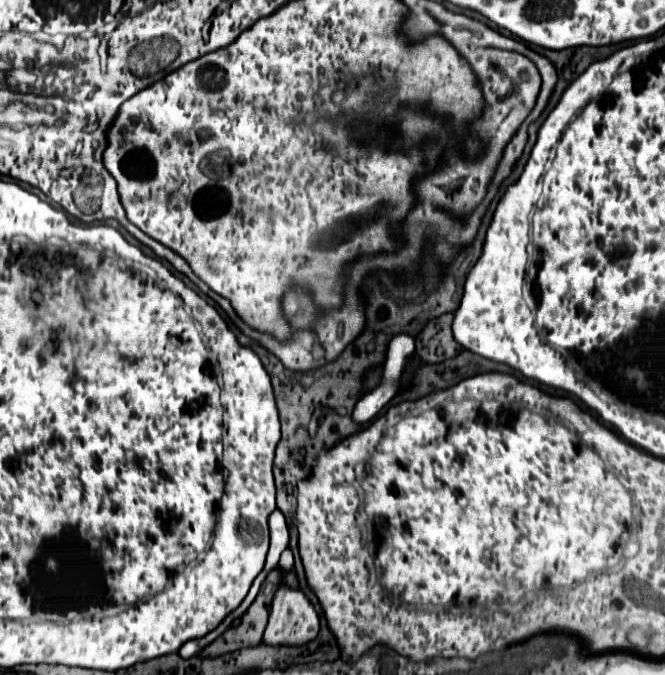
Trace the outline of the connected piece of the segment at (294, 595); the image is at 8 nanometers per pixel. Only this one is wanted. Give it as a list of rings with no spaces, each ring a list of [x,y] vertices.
[[[278,586],[262,642],[268,646],[302,646],[316,638],[318,614],[302,592]]]

